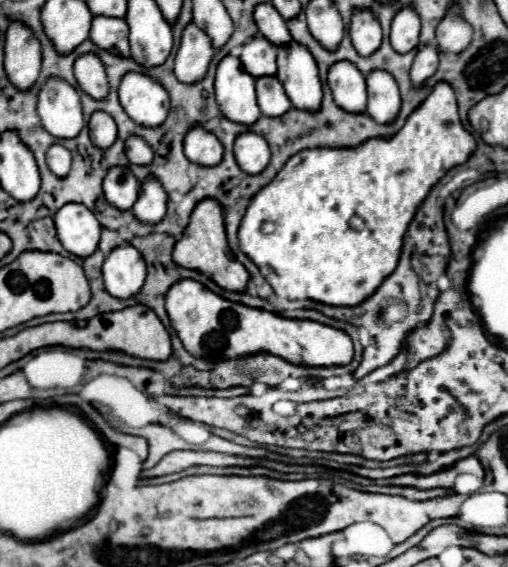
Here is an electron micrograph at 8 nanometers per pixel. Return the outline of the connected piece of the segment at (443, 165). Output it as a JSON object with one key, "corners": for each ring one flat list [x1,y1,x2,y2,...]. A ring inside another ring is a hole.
{"corners":[[440,81,432,87,428,99,408,115,404,127,392,139,368,139,368,143,344,147,344,151,316,147,292,155,278,175,252,197,238,229,240,249,258,265,280,299,312,299,346,307,360,305,396,269,402,237,428,191,446,171,462,165,474,149,476,141,460,123,452,87],[352,217,360,217,364,227,354,229,350,223],[264,223,272,223,274,231,264,233]]}

